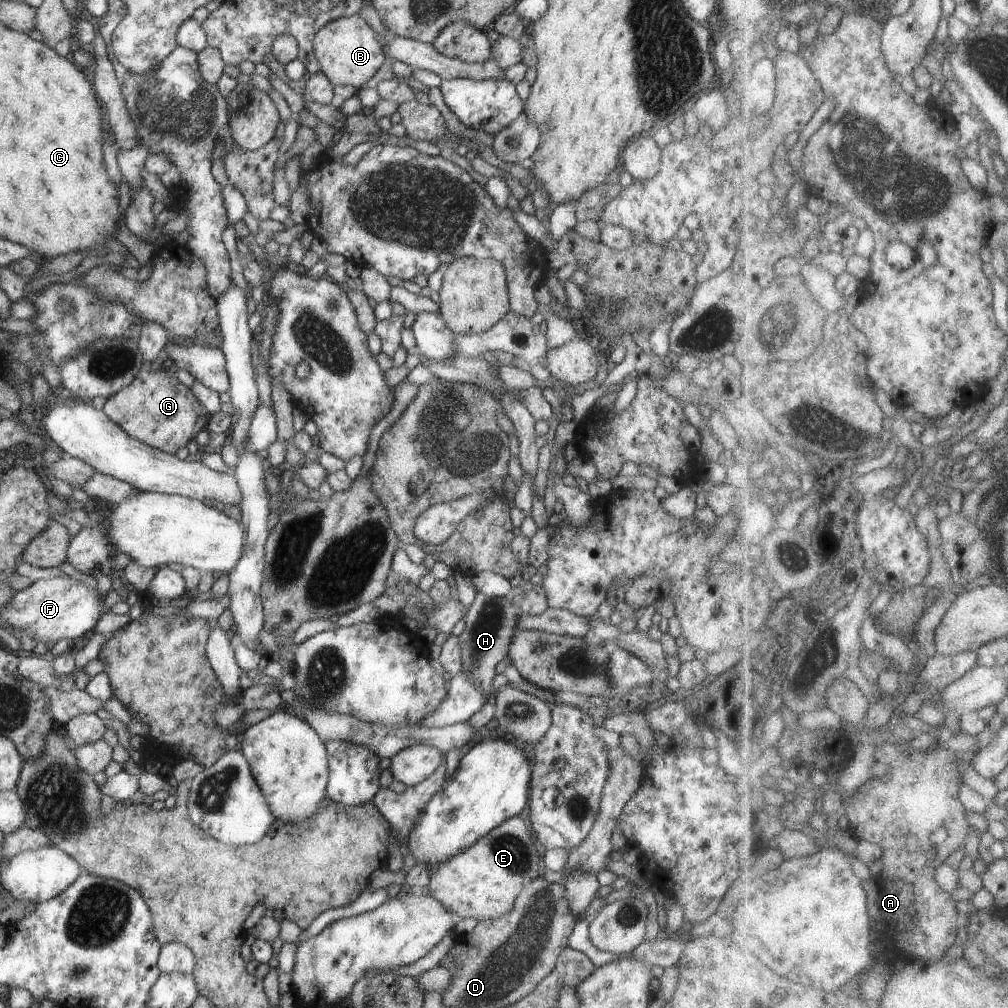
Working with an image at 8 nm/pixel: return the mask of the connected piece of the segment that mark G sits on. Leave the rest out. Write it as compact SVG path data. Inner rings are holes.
M145 362L141 373L129 386L106 400L103 412L130 438L175 455L178 448L186 447L198 432L207 428L211 414L198 402L193 390L184 386L176 376L170 376L162 369L151 370L151 367L152 363Z

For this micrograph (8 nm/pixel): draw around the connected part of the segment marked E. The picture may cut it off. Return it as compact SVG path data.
M514 816L478 838L470 848L458 852L446 862L430 866L428 895L446 906L458 919L494 920L506 916L514 907L518 894L528 882L539 878L543 871L542 853L532 840L528 824Z

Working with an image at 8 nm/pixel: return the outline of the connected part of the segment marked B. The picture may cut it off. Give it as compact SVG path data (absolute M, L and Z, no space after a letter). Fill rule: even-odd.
M358 13L353 16L338 17L328 22L316 32L313 40L313 52L320 70L333 86L350 85L357 90L375 76L386 61L386 55L376 32Z

